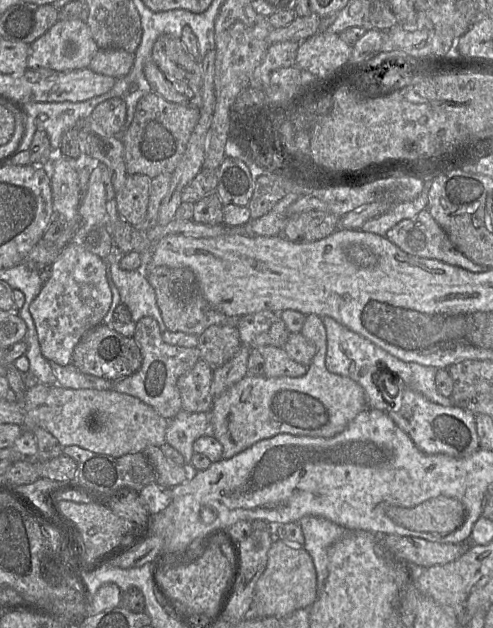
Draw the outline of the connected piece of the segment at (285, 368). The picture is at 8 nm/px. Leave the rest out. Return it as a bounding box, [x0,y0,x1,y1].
[260,345,308,378]

